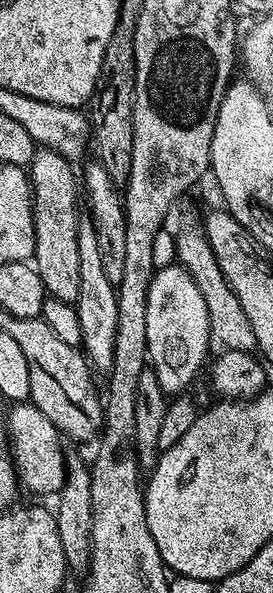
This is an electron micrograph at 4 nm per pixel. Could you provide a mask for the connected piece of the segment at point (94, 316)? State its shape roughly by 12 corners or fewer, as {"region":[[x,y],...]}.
{"region":[[91,221],[78,228],[78,324],[91,369],[111,371],[117,287]]}

